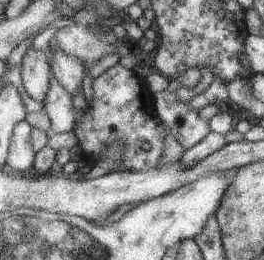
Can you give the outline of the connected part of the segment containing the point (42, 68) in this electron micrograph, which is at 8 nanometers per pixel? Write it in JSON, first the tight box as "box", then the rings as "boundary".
{"box":[19,47,51,101],"boundary":[[[28,47],[19,66],[21,85],[23,85],[25,93],[35,101],[43,101],[47,89],[49,89],[51,76],[46,53]]]}

